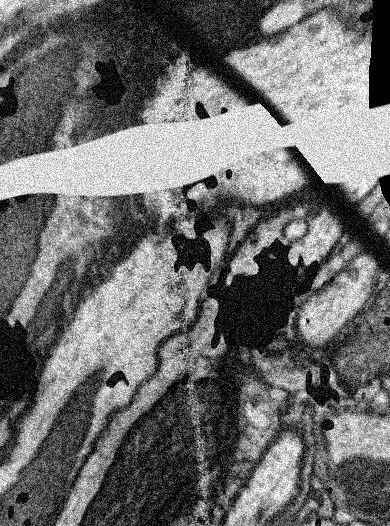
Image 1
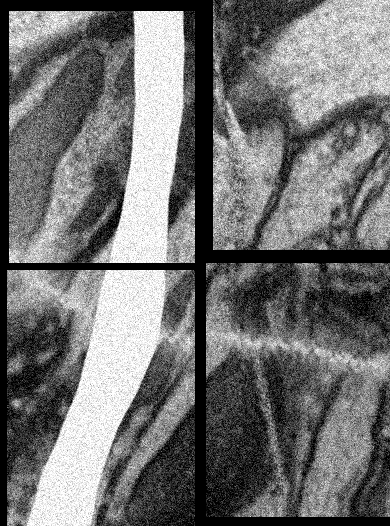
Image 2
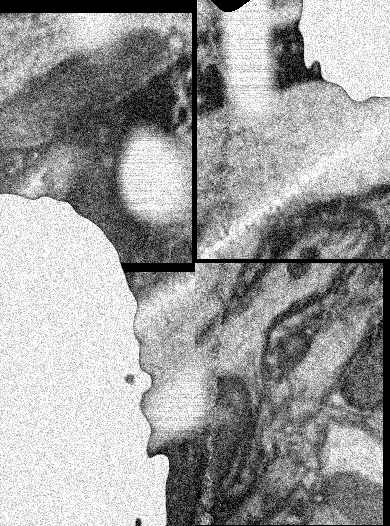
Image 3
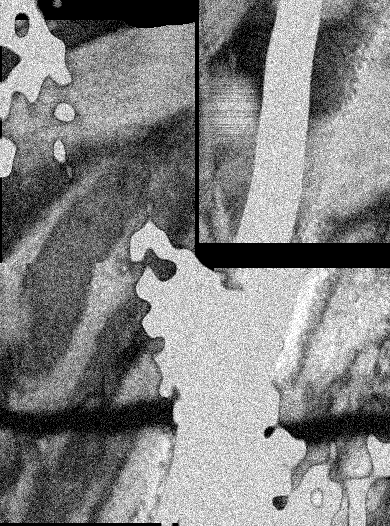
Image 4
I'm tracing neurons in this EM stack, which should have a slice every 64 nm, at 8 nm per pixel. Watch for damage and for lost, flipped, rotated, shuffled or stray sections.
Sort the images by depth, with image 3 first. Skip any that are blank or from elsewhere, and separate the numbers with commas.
3, 1, 4, 2

